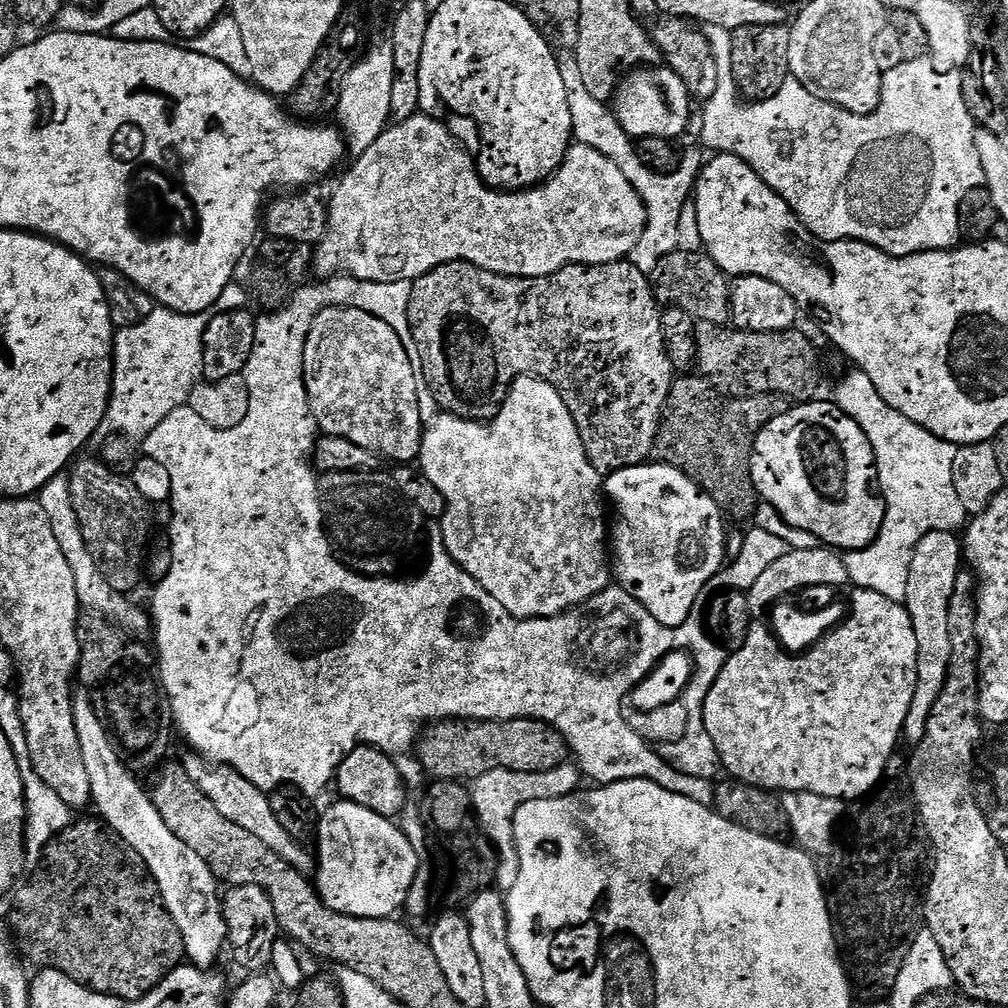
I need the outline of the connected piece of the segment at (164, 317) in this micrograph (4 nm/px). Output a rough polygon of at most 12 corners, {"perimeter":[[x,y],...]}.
{"perimeter":[[156,306],[112,341],[92,436],[143,441],[202,380],[207,312]]}

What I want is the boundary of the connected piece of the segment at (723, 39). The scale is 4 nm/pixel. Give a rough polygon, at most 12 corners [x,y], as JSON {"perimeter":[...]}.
{"perimeter":[[708,28],[701,142],[819,240],[957,247],[984,184],[960,72],[883,73],[865,116],[791,78],[745,103]]}

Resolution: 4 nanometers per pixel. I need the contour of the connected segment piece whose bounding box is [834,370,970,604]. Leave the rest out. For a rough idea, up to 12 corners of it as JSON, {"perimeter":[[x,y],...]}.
{"perimeter":[[864,372],[834,403],[870,438],[884,525],[847,553],[856,588],[903,604],[931,532],[959,533],[957,445],[898,414]]}

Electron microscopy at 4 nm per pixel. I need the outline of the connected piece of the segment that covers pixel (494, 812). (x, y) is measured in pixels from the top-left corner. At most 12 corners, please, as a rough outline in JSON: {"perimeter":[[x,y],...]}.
{"perimeter":[[575,763],[541,772],[490,770],[471,781],[484,837],[509,847],[526,802],[570,796]]}

